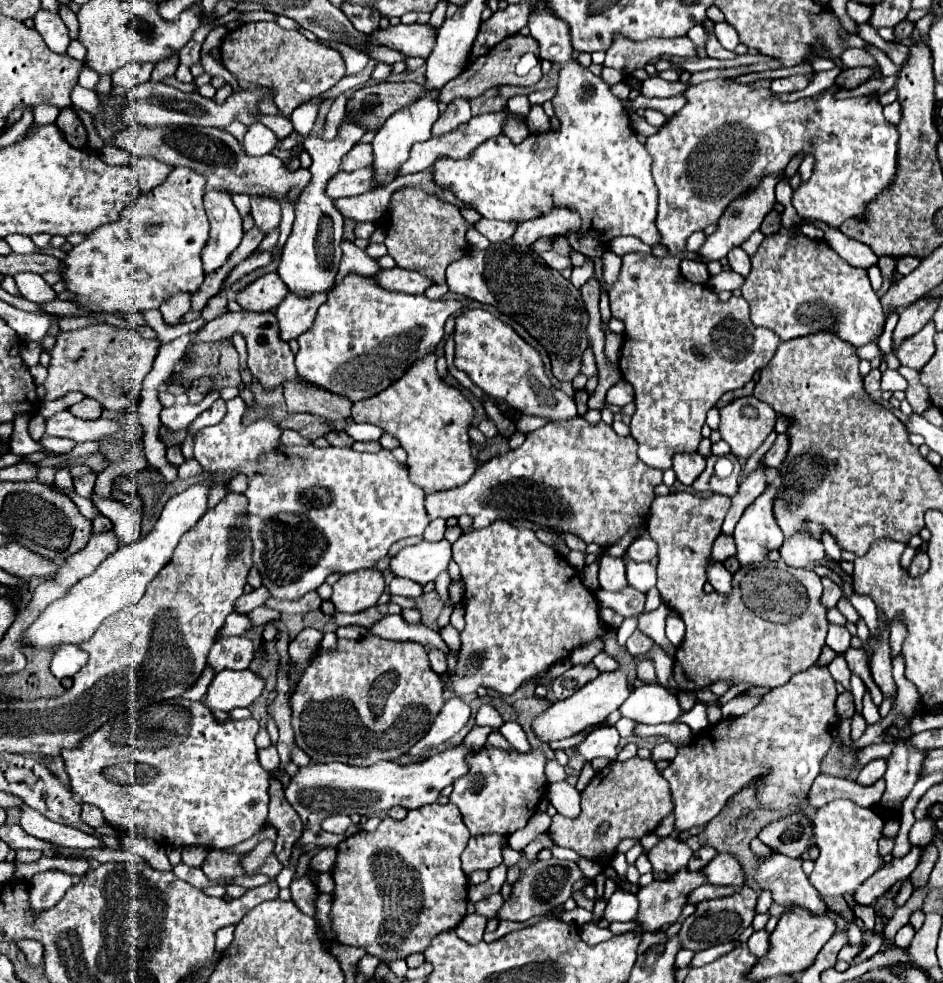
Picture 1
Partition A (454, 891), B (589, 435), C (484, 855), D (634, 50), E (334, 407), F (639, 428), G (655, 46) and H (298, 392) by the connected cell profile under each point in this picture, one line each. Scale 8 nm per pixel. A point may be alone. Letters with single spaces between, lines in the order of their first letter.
A
B
C
D G
E H
F

